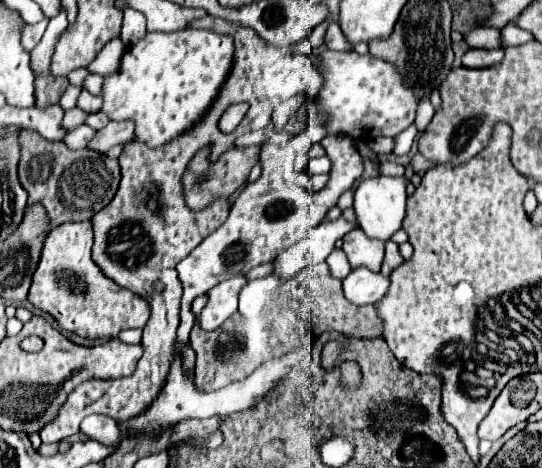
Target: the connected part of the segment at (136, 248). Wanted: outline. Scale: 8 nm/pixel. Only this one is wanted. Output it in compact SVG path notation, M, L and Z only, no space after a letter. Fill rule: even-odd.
M218 17L194 19L188 23L192 29L212 29L220 35L228 35L234 39L234 61L226 81L220 87L218 97L208 107L206 115L192 125L180 137L160 145L148 147L146 143L132 139L124 145L120 155L122 167L122 181L114 195L114 199L98 213L92 215L92 231L94 231L94 247L92 247L92 261L100 267L100 271L112 279L116 285L138 293L150 305L150 319L144 325L142 347L144 355L138 361L134 375L128 379L90 379L78 385L64 405L60 407L58 415L40 431L42 443L62 441L74 433L78 433L80 421L90 413L104 413L116 423L130 421L142 415L162 391L166 377L170 373L170 365L174 359L174 345L176 345L176 329L178 329L179 300L182 297L182 281L178 277L176 265L204 239L208 233L216 231L230 213L230 199L224 197L222 201L212 201L204 211L192 211L184 199L182 175L190 163L190 159L202 149L210 147L210 159L218 157L218 153L228 151L240 131L250 131L250 121L258 117L264 109L254 105L252 97L252 83L262 73L264 65L272 63L278 57L278 51L270 47L266 41L258 37L256 31L244 29L240 25L232 25ZM232 103L250 103L250 111L244 121L232 131L222 133L218 129L218 119L224 109Z

